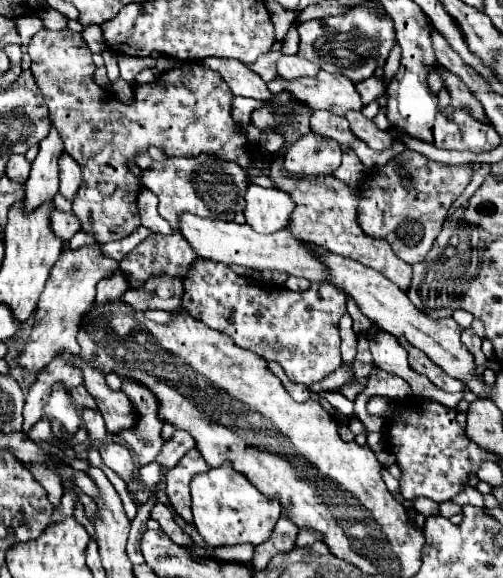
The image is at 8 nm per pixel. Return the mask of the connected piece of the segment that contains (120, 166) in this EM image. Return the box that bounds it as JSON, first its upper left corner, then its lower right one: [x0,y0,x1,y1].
[29,29,257,243]

